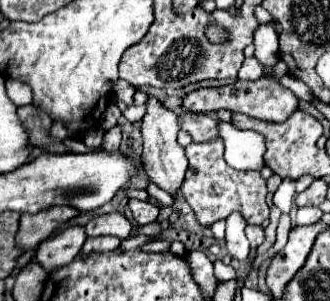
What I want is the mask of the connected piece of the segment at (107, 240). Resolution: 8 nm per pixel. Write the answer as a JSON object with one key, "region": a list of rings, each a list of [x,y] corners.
{"region":[[[97,236],[97,238],[87,238],[83,244],[81,252],[107,252],[113,250],[121,244],[121,240],[117,240],[115,236]]]}

